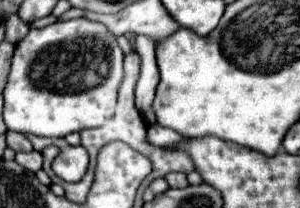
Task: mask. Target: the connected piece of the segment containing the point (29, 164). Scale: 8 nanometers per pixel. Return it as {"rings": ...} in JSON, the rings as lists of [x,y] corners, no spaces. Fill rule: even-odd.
{"rings":[[[32,150],[32,152],[18,152],[16,154],[16,162],[22,164],[30,172],[38,172],[42,168],[42,154],[36,152],[36,150]]]}

